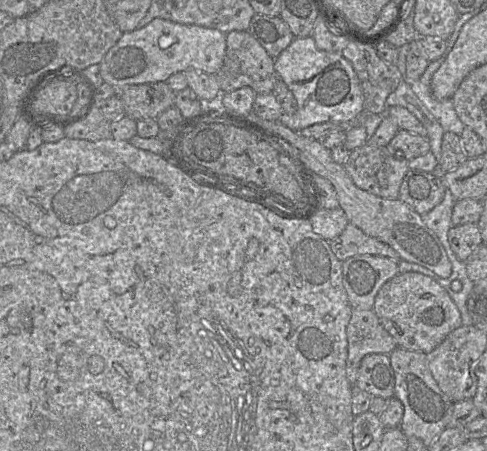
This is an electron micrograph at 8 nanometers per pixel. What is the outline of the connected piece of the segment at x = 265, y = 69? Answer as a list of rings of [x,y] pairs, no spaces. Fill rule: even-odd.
[[[247,31],[226,33],[226,52],[222,67],[214,74],[221,92],[231,92],[250,87],[257,94],[272,93],[277,80],[274,58]]]

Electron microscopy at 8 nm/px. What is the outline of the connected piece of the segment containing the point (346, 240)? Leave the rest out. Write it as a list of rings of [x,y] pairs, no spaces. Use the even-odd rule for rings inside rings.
[[[348,223],[337,237],[327,241],[329,241],[331,250],[340,261],[362,254],[385,256],[396,261],[401,260],[391,246],[367,235],[352,223]]]

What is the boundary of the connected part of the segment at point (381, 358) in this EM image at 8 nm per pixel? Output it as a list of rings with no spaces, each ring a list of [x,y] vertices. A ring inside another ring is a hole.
[[[370,353],[365,355],[359,365],[354,386],[372,396],[388,400],[394,396],[395,375],[389,354]]]

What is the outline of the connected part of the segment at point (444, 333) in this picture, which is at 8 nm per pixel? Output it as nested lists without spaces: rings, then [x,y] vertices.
[[[419,272],[398,273],[383,284],[373,306],[382,326],[397,346],[429,353],[462,325],[461,314],[448,292],[433,278]]]

